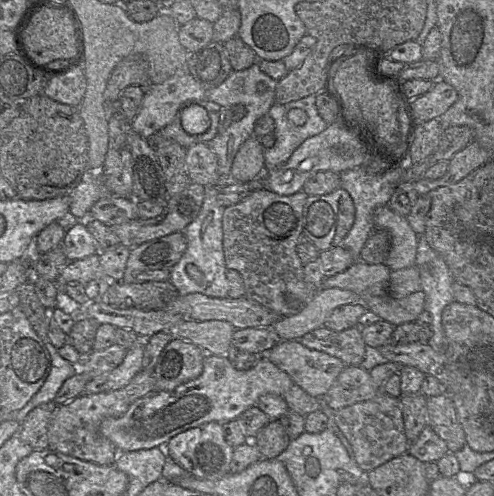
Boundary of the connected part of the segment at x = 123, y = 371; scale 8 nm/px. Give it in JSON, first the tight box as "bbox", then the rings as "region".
{"bbox":[85,340,145,394],"region":[[[145,340],[127,350],[123,362],[114,370],[90,380],[86,386],[85,394],[98,394],[111,392],[124,388],[140,371],[143,370]]]}

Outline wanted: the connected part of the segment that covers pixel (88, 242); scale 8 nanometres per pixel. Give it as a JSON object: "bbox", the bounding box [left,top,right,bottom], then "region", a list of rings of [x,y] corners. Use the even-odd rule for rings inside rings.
{"bbox":[61,221,99,261],"region":[[[85,221],[71,224],[61,245],[69,261],[81,260],[99,253],[96,240],[89,232]]]}

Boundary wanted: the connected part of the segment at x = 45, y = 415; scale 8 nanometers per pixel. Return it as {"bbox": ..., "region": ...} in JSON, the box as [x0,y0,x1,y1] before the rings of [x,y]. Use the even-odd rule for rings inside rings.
{"bbox":[19,403,54,451],"region":[[[47,403],[38,406],[19,426],[20,438],[34,451],[48,449],[48,424],[54,405],[54,403]]]}

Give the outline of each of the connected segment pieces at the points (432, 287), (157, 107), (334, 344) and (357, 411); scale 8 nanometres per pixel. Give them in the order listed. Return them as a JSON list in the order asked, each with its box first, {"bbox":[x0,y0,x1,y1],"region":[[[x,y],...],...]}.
[{"bbox":[416,236,455,351],"region":[[[424,236],[418,238],[416,259],[422,275],[422,291],[425,294],[424,310],[431,315],[432,336],[428,345],[436,351],[443,351],[446,337],[442,326],[442,312],[455,301],[452,294],[454,278],[447,264],[431,251]]]},{"bbox":[131,71,208,139],"region":[[[187,71],[177,73],[160,84],[150,85],[145,88],[139,112],[131,122],[132,128],[143,138],[151,139],[173,121],[183,103],[193,100],[208,100],[207,90]]]},{"bbox":[299,325,366,366],"region":[[[358,325],[343,331],[322,326],[305,334],[299,341],[307,348],[339,358],[346,365],[359,366],[365,356],[366,344]]]},{"bbox":[335,392,410,472],"region":[[[380,392],[373,399],[354,403],[335,411],[335,423],[352,446],[355,461],[369,472],[390,459],[407,453],[410,441],[404,429],[400,399]]]}]

